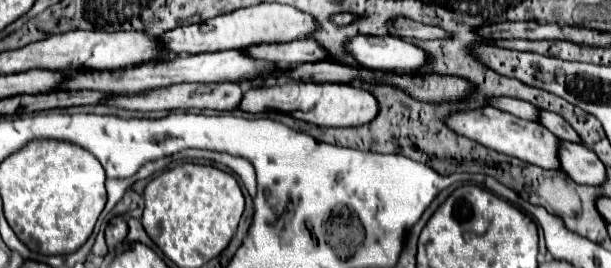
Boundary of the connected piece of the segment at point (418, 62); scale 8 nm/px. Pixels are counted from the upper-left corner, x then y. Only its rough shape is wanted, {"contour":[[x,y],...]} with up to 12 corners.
{"contour":[[398,36],[348,42],[370,70],[418,70],[430,54]]}

